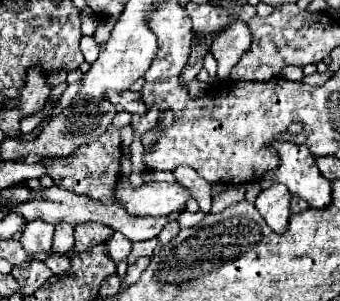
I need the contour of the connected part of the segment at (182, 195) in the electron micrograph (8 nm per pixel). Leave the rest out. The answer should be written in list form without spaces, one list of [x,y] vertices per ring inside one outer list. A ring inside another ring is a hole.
[[[123,177],[123,185],[117,187],[115,199],[119,205],[137,217],[153,217],[153,215],[171,215],[173,211],[185,207],[185,201],[191,197],[191,191],[179,183],[143,183],[141,187],[133,187]]]

